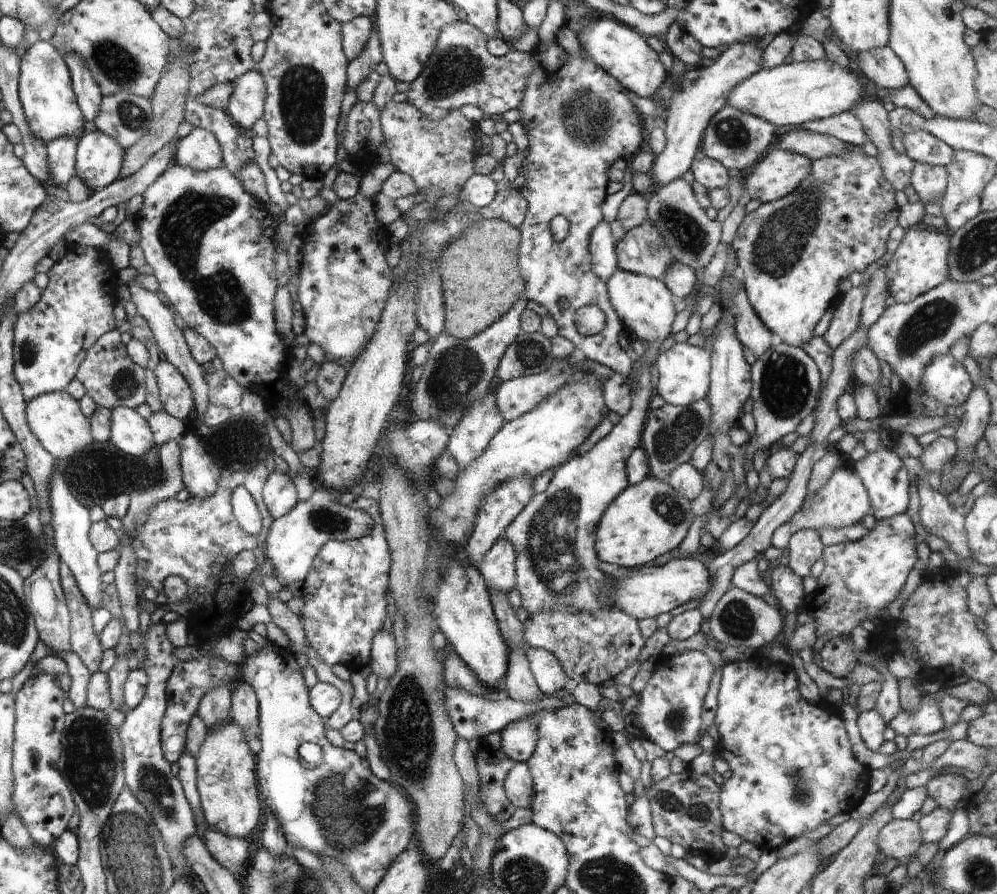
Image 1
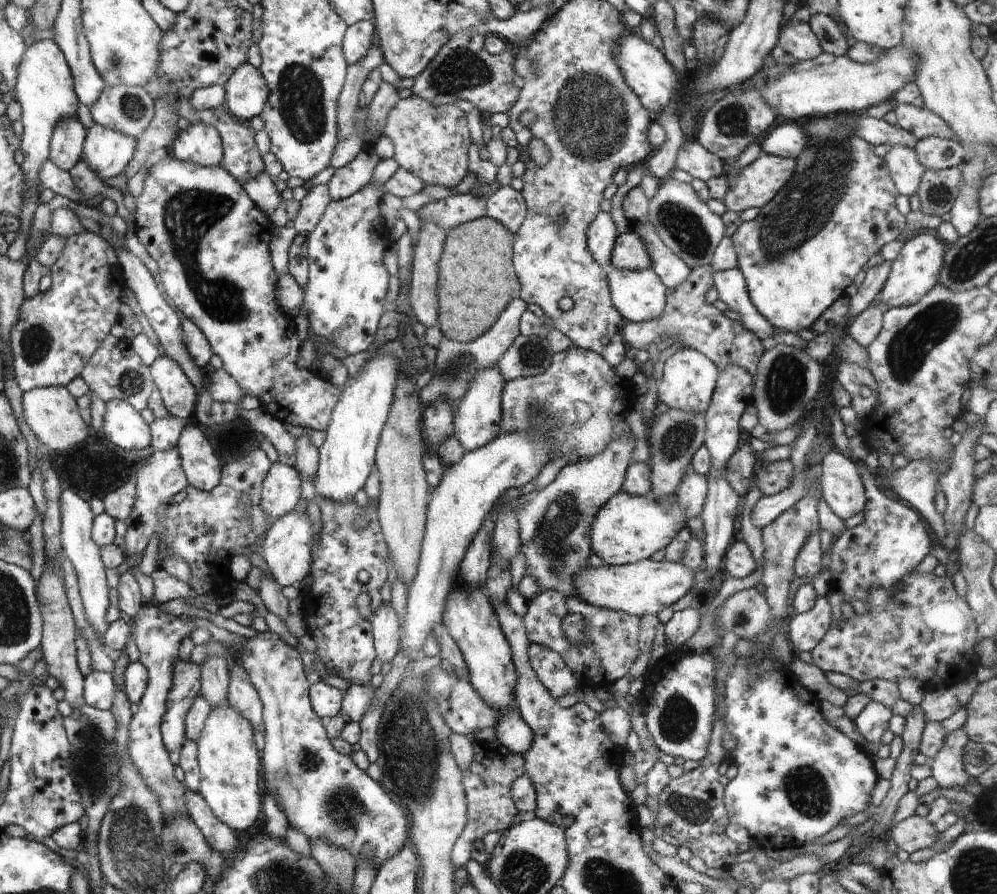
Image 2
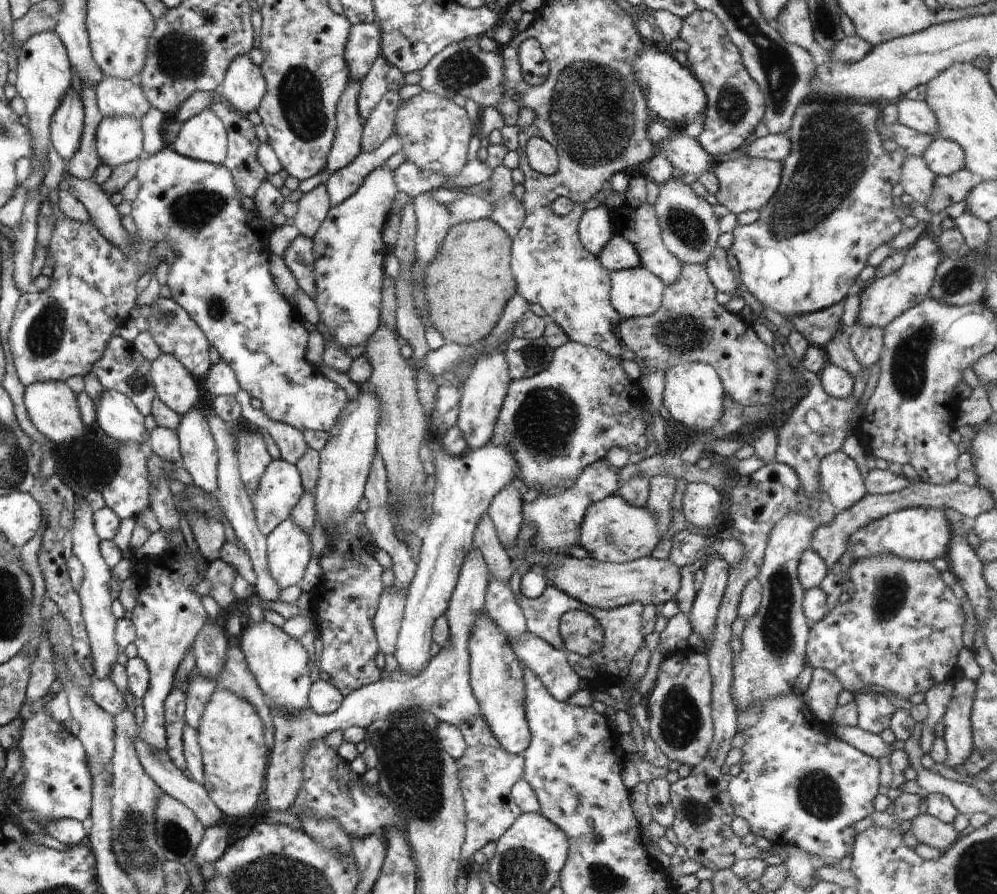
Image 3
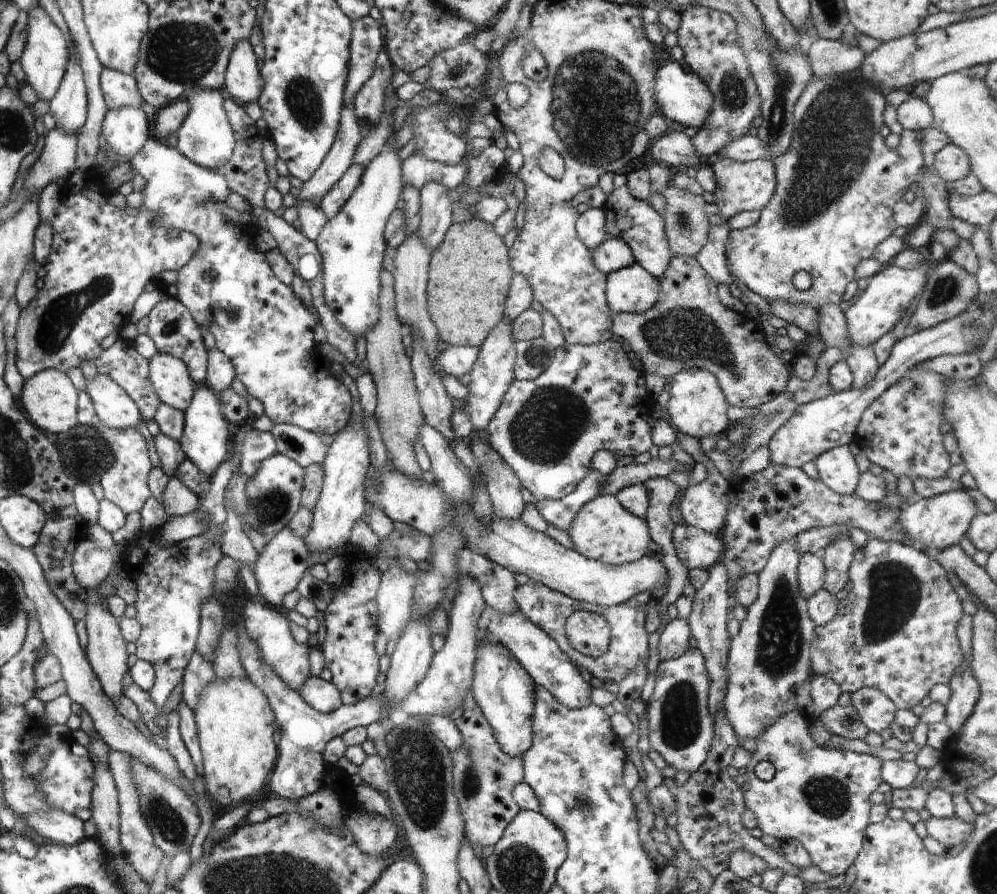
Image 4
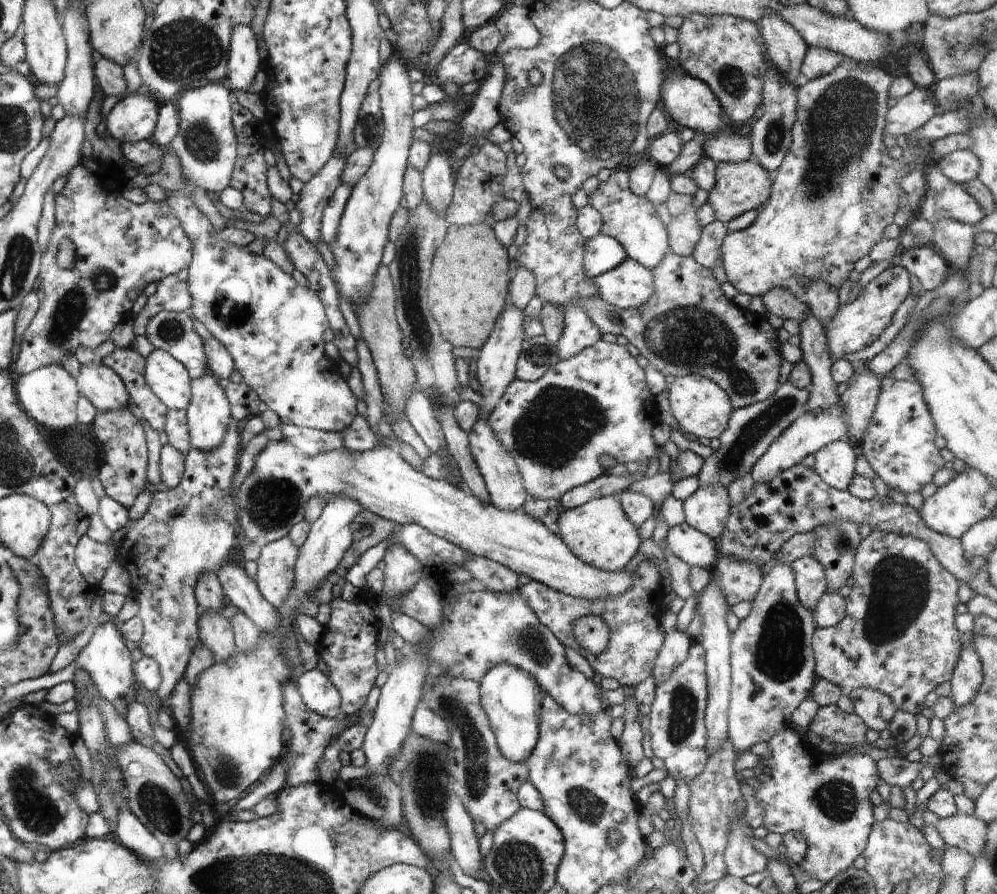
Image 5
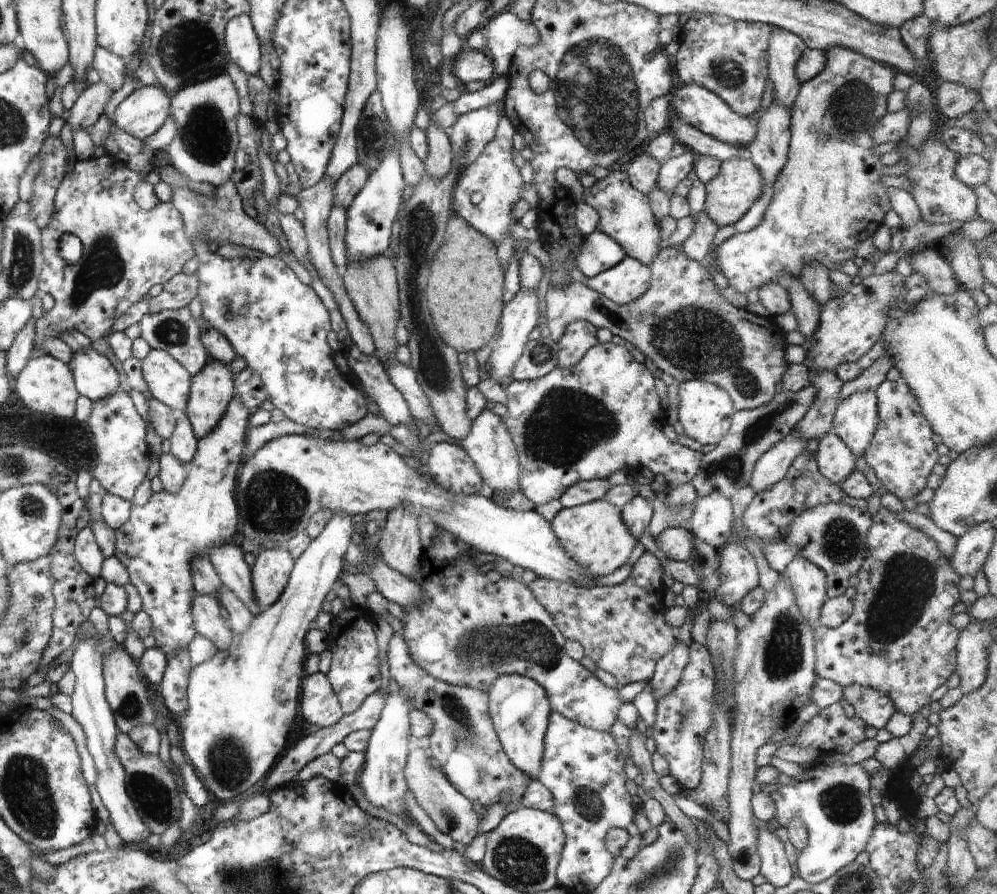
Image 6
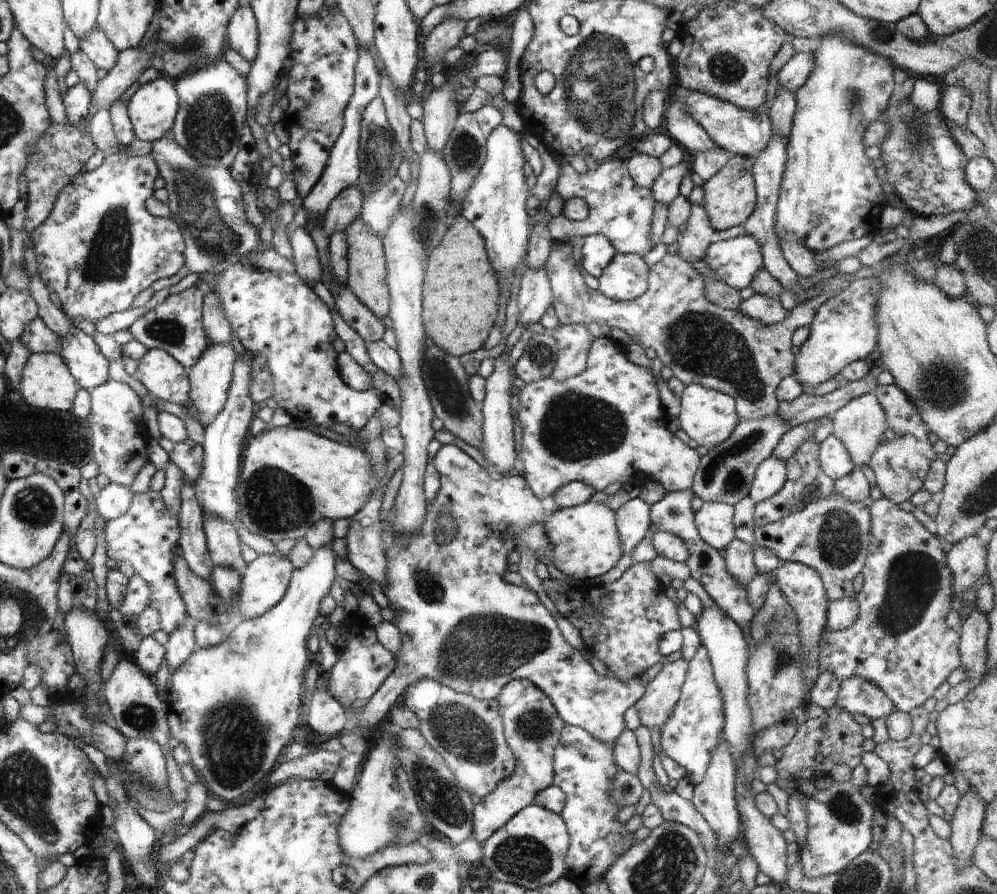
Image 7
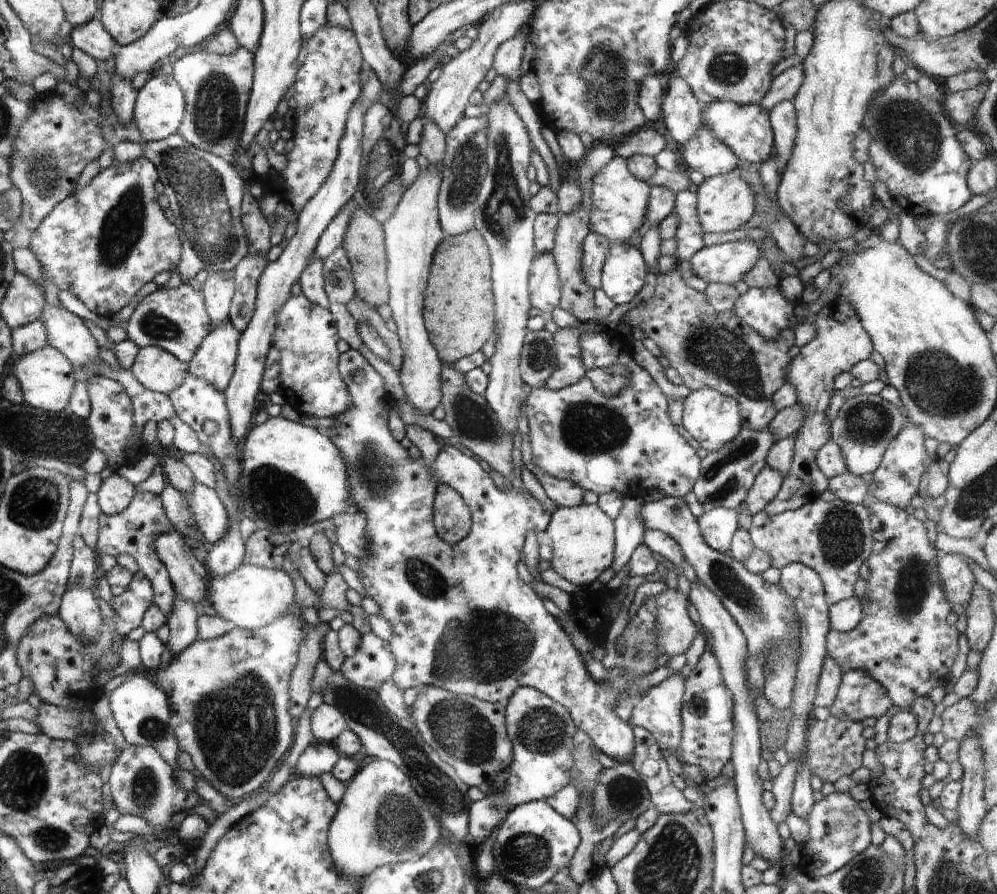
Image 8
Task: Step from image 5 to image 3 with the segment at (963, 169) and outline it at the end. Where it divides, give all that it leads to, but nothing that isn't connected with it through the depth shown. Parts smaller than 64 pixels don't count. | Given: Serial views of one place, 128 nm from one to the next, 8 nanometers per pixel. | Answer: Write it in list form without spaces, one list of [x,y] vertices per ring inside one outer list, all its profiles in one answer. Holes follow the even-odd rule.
[[[939,136],[922,152],[922,158],[934,175],[951,176],[965,169],[962,148],[956,142]]]

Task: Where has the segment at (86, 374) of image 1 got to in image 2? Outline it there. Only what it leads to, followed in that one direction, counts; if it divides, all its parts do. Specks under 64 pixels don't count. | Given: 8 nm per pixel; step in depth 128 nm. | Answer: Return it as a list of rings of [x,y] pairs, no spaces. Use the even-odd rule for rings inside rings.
[[[110,334],[100,342],[98,350],[90,356],[90,362],[84,366],[79,377],[88,384],[89,392],[98,396],[105,404],[110,400],[124,400],[137,412],[147,408],[148,398],[155,388],[149,367],[132,350],[131,342]]]

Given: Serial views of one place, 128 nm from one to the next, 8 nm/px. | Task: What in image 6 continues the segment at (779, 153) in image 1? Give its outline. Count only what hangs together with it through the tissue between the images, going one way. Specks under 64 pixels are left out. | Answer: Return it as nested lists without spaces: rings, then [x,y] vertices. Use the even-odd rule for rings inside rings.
[[[738,157],[721,164],[720,172],[706,186],[706,214],[722,228],[736,224],[757,201],[762,192],[762,177],[750,158]]]

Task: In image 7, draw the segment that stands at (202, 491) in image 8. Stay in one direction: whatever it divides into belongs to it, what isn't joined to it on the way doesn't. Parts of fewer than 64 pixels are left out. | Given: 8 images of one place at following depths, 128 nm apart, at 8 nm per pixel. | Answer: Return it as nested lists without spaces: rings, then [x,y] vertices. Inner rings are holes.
[[[210,513],[203,516],[203,527],[213,564],[232,567],[242,576],[247,564],[240,552],[240,543],[235,524],[220,517],[215,517]]]

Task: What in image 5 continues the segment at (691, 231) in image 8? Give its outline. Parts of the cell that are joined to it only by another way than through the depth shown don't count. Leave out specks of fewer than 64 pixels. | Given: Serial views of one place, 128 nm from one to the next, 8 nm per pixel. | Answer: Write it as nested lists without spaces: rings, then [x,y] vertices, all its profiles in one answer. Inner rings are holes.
[[[718,220],[703,227],[700,232],[700,240],[695,245],[696,248],[692,255],[694,260],[706,269],[714,269],[718,266],[720,264],[718,259],[721,258],[720,248],[728,234],[726,226]]]

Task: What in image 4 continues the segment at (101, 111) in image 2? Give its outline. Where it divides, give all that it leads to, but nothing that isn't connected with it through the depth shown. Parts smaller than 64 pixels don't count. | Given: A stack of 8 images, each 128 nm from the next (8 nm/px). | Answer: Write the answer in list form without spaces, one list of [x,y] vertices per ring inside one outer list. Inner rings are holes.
[[[103,68],[99,77],[99,86],[104,96],[107,110],[116,110],[126,106],[142,106],[141,92],[137,80],[118,70]]]

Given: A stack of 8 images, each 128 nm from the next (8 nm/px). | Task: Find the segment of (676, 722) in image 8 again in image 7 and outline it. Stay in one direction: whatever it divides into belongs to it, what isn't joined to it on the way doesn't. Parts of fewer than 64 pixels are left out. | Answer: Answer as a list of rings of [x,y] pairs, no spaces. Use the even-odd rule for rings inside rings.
[[[681,657],[666,663],[657,676],[648,682],[642,698],[634,706],[640,724],[651,731],[660,732],[680,698],[687,668],[688,661]]]

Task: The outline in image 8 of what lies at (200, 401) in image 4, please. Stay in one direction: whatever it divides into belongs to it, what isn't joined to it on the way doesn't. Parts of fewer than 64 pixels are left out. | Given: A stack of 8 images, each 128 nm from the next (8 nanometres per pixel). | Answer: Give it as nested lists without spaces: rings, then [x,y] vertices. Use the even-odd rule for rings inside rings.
[[[230,318],[212,327],[187,364],[189,374],[206,380],[218,390],[224,390],[235,371],[240,339],[241,332],[234,327]]]

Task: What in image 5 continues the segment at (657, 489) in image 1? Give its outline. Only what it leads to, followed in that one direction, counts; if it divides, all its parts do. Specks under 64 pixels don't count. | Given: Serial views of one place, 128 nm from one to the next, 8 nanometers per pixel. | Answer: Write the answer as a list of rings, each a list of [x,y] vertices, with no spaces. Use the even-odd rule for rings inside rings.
[[[613,496],[596,498],[583,506],[566,509],[566,512],[557,518],[560,539],[568,546],[570,552],[586,564],[609,572],[624,571],[643,541],[638,528],[622,509],[621,502]]]

